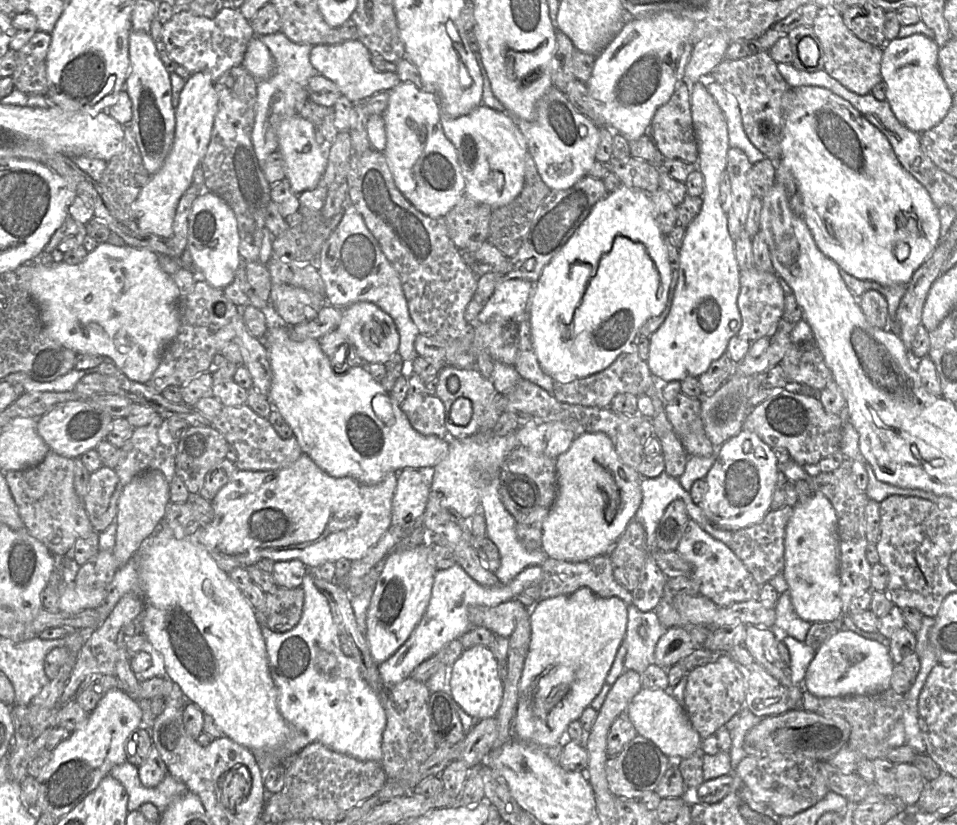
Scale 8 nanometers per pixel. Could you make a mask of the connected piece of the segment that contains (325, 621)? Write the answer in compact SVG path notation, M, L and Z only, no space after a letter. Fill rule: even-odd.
M315 569L305 574L301 588L304 591L303 612L293 629L279 633L266 626L260 626L266 644L269 671L277 689L278 709L292 729L290 738L283 746L252 751L262 778L277 764L288 761L313 742L320 742L336 752L363 761L380 763L382 759L382 735L386 726L386 715L381 700L362 677L355 658L343 654L329 602L315 584ZM321 652L331 654L335 658L335 666L328 673L322 672L317 665L317 657Z

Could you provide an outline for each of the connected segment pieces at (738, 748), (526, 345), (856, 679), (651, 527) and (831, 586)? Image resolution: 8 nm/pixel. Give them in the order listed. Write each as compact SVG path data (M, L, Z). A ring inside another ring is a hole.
M742 707L741 710L734 715L725 726L730 731L732 739L732 748L730 751L732 769L747 757L744 749L744 739L747 732L757 725L763 718L754 715L748 707Z
M528 314L518 318L517 327L519 338L514 368L523 379L552 394L554 380L542 369L536 356Z
M842 629L830 637L815 653L803 681L803 690L817 697L865 696L890 688L895 664L888 647L849 630Z
M663 472L657 478L643 478L641 490L643 498L634 520L645 529L648 552L660 551L656 547L655 531L666 509L675 500L683 500L690 520L697 522L708 533L708 526L712 526L712 522L693 502L691 494L681 486L679 479Z
M820 492L793 509L785 533L784 577L797 615L810 623L831 622L842 617L840 597L840 539L838 518L831 502Z

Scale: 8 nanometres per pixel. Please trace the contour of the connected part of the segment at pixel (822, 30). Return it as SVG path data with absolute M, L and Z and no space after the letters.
M820 8L811 26L824 50L824 68L832 78L858 95L870 94L880 83L883 47L860 40L845 25L840 12L833 8Z

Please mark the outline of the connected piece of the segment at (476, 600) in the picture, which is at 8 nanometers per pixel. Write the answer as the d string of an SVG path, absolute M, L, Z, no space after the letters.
M459 564L438 570L434 577L429 604L408 639L386 661L378 665L379 674L387 685L395 685L410 677L412 672L421 663L434 656L448 643L460 639L474 626L469 617L469 608L472 606L495 607L517 597L527 586L540 583L542 568L532 566L520 572L509 584L498 583L492 587L482 586L472 579Z

